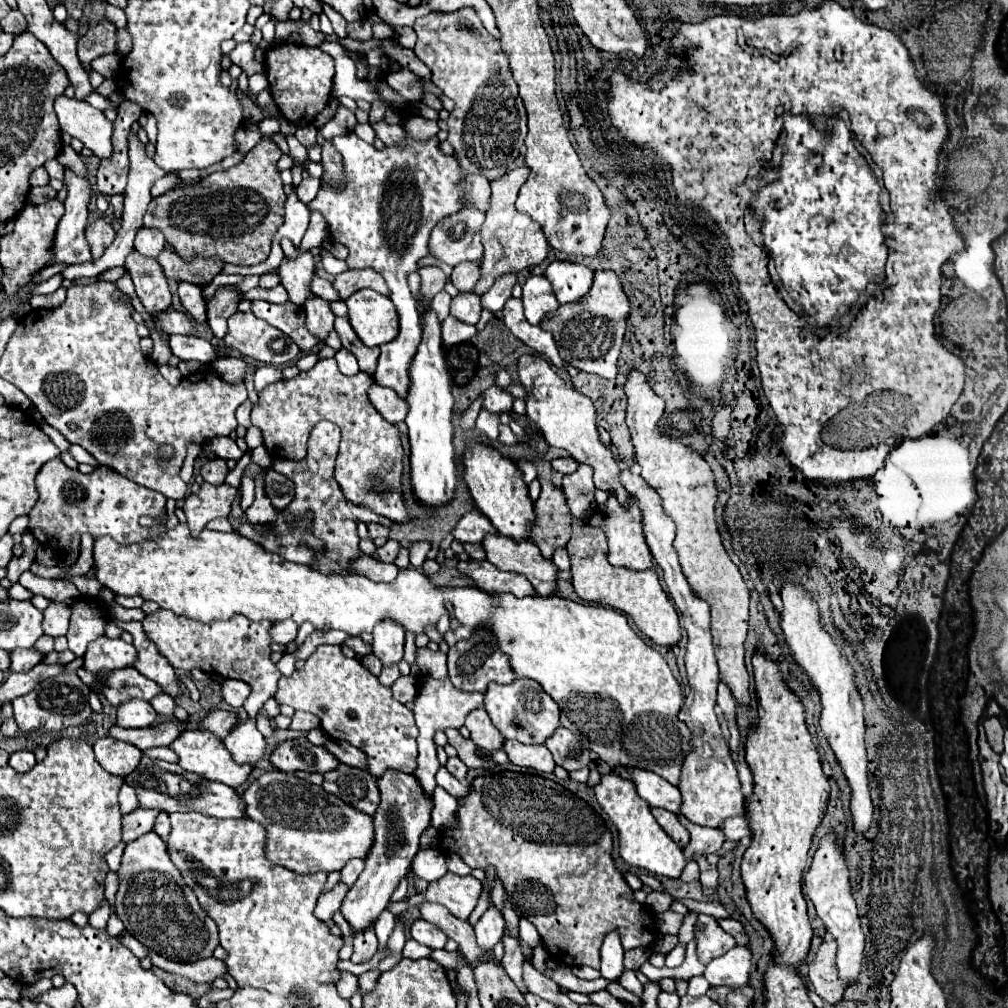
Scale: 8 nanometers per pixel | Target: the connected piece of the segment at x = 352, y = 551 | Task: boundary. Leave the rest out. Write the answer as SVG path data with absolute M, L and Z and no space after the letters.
M319 421L313 427L313 433L309 437L309 453L307 453L305 461L295 463L295 461L277 459L273 463L273 469L277 473L287 475L295 483L295 499L285 509L289 513L289 517L301 515L301 513L313 513L313 519L315 519L313 531L317 533L317 537L321 537L325 541L325 557L321 557L321 561L317 561L317 565L313 565L321 573L343 573L347 561L357 557L357 553L359 553L357 521L365 521L365 523L377 521L377 523L383 523L385 527L395 525L387 517L375 515L369 509L357 507L343 497L337 481L333 479L333 465L335 465L335 457L337 457L337 449L339 449L339 439L341 439L341 431L337 429L337 425L333 425L329 421Z

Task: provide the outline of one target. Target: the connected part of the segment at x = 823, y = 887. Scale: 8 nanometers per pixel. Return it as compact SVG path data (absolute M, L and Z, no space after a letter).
M833 837L823 839L819 849L815 851L813 863L811 863L809 871L805 873L805 889L807 889L807 895L813 901L815 909L817 909L817 915L821 917L821 921L827 927L827 931L837 941L837 969L839 969L839 977L847 985L857 983L859 971L861 971L861 961L863 961L865 939L863 939L863 931L861 931L861 925L859 925L857 907L855 907L853 895L851 895L849 871L847 871L845 855L843 855L843 851L839 851L839 845L837 845L837 841Z

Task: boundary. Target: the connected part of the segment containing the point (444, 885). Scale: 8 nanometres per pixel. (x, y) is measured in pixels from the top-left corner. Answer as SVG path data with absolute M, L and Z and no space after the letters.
M445 873L439 881L433 881L425 895L415 895L413 903L421 903L423 899L445 905L455 917L467 919L477 905L481 893L481 883L473 875L453 875Z

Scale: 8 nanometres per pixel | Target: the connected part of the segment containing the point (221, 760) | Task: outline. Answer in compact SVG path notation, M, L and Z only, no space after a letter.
M183 731L171 745L171 751L175 751L175 755L179 757L179 767L183 771L195 773L199 777L205 777L207 781L219 781L225 783L229 787L239 787L243 781L247 781L249 773L251 773L251 765L237 765L229 751L225 749L223 741L217 741L217 737L213 737L211 733L201 733L201 731Z

